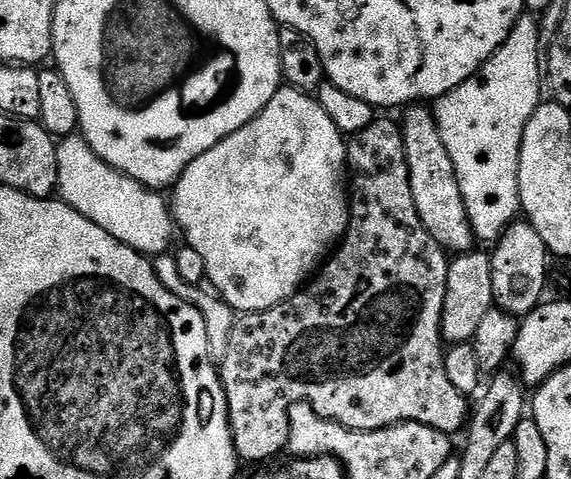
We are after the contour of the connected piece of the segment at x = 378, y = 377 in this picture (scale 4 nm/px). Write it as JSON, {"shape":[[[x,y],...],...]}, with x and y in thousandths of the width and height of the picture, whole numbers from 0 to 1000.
{"shape":[[[655,244],[636,276],[616,282],[608,296],[608,397],[615,407],[611,422],[611,476],[602,497],[581,524],[580,537],[560,557],[559,570],[532,601],[511,614],[501,630],[482,635],[466,647],[445,656],[424,656],[413,666],[405,693],[392,708],[394,741],[384,747],[387,806],[394,814],[401,900],[408,906],[408,933],[417,958],[429,965],[464,965],[497,942],[506,910],[506,856],[520,839],[536,839],[560,871],[576,881],[592,881],[611,898],[669,898],[680,889],[695,889],[702,881],[725,881],[748,894],[762,894],[788,910],[800,910],[816,896],[825,871],[825,839],[816,825],[806,823],[783,793],[779,743],[772,701],[772,660],[776,626],[783,618],[783,576],[786,574],[788,541],[781,524],[741,476],[727,434],[727,409],[720,409],[716,353],[709,303],[701,261],[681,246]]]}

